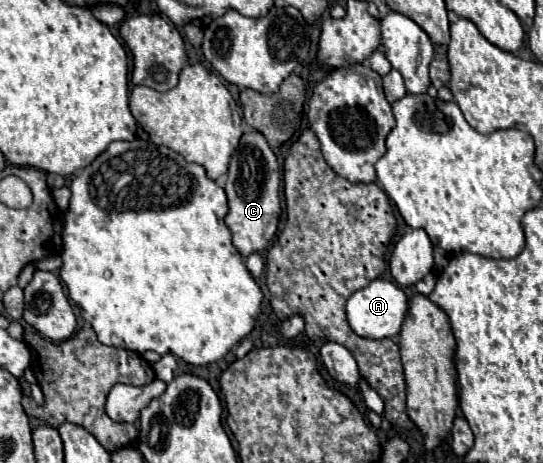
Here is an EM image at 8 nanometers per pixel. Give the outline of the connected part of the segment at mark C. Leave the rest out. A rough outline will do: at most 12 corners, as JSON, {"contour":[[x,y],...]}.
{"contour":[[245,129],[225,183],[233,245],[261,253],[281,215],[279,163]]}

